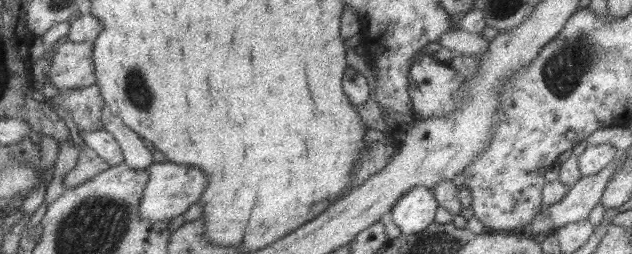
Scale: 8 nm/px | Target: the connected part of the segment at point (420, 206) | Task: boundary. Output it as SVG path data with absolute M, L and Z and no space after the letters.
M416 186L398 197L389 212L392 223L401 233L411 234L433 222L438 206L430 189Z

